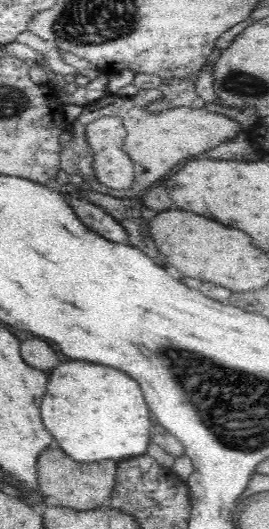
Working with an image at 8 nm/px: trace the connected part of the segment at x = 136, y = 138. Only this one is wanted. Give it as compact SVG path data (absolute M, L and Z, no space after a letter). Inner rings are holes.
M141 89L133 97L119 96L109 93L101 100L91 105L84 106L81 115L71 124L74 131L71 141L62 147L60 157L60 169L66 171L70 176L82 175L93 179L91 185L93 190L116 197L117 199L139 198L144 192L155 185L161 177L165 177L173 165L177 165L183 159L199 158L207 150L217 147L221 141L235 137L241 131L240 124L223 114L206 111L204 108L190 108L187 106L172 107L160 112L149 112L147 105L164 97L160 89ZM103 116L117 116L122 119L126 129L123 149L130 155L135 168L135 177L131 189L111 189L101 185L92 167L93 150L86 140L86 127L97 118Z

